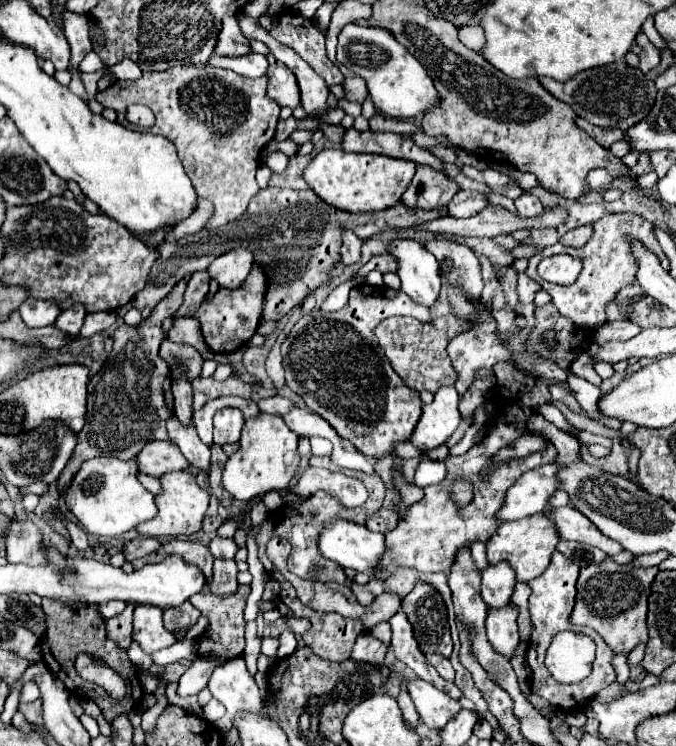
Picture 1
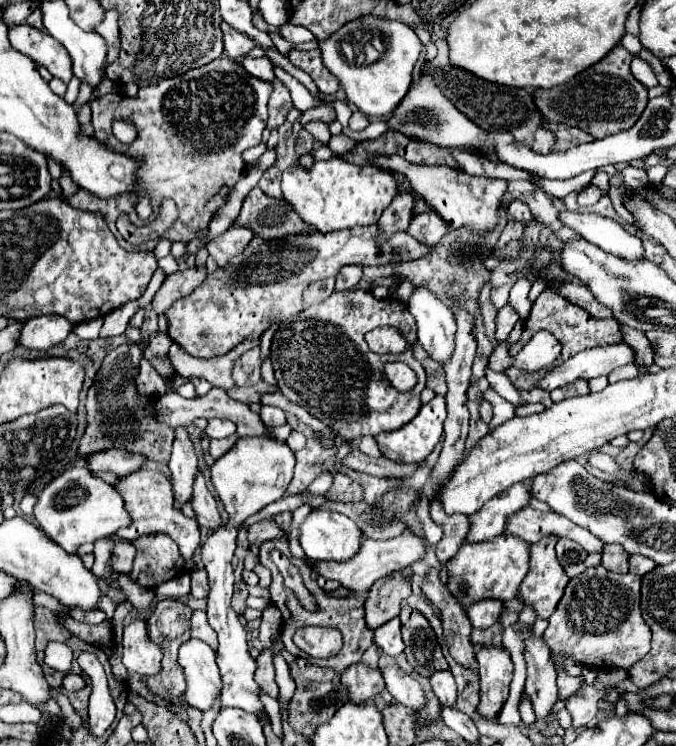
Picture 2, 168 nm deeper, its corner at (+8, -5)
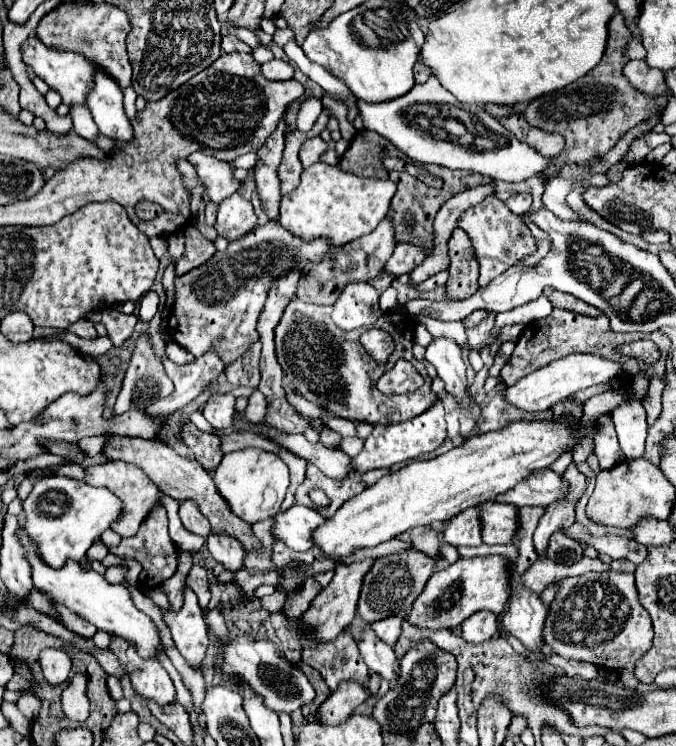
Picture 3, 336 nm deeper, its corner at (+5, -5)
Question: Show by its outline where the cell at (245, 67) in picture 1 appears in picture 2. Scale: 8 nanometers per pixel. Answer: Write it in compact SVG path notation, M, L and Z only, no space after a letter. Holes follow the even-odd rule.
M245 56L245 58L241 60L241 64L243 64L243 68L245 68L247 72L251 72L255 78L261 78L261 80L267 80L267 82L275 80L273 64L271 64L269 58L251 58L251 56Z

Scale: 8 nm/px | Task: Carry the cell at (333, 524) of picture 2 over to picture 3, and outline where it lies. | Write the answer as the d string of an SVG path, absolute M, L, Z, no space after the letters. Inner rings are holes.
M294 504L290 510L276 514L272 534L274 538L282 540L288 548L296 552L306 552L316 546L312 544L312 530L316 530L324 520L326 518L322 518L318 510Z

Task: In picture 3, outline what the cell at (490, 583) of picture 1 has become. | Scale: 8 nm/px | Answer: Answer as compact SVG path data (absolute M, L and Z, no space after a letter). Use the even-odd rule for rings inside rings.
M488 610L476 612L462 622L462 638L468 642L474 642L474 644L490 640L496 632L498 632L496 614L488 612Z

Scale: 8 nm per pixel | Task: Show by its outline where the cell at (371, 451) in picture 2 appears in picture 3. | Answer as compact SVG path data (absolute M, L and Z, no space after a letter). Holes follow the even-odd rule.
M342 438L342 444L344 444L342 448L348 456L356 456L364 448L364 440L358 440L358 438Z

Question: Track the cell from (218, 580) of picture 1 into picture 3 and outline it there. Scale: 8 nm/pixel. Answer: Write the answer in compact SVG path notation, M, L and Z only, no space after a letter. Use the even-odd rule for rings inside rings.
M192 566L192 570L188 572L186 584L196 592L198 602L202 608L208 606L210 600L210 590L208 590L208 570L202 566Z

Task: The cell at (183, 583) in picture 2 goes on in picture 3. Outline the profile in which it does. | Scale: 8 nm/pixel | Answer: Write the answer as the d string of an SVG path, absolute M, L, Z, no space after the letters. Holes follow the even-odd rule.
M184 586L184 606L180 612L164 612L164 620L172 632L172 640L184 660L196 668L208 650L208 630L196 594Z

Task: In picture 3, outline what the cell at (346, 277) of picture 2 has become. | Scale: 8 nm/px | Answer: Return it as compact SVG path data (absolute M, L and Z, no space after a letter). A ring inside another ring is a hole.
M348 284L344 292L340 292L332 320L342 328L342 330L354 330L362 326L372 326L380 316L382 310L378 306L378 290L370 284Z

